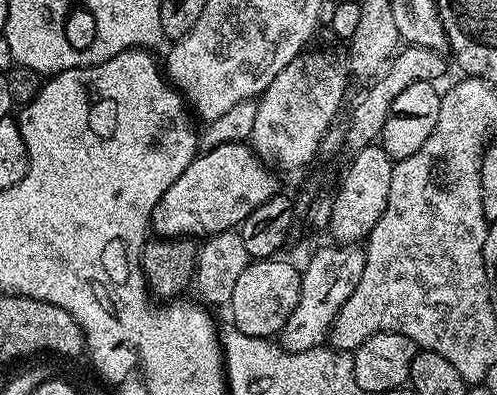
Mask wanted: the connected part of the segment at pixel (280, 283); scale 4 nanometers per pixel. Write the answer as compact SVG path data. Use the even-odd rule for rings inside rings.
M250 259L243 274L239 274L239 279L235 282L235 291L231 294L231 302L227 305L227 312L233 315L232 327L243 334L276 337L283 330L287 318L291 318L295 306L299 306L302 269L296 268L289 260L281 259Z

